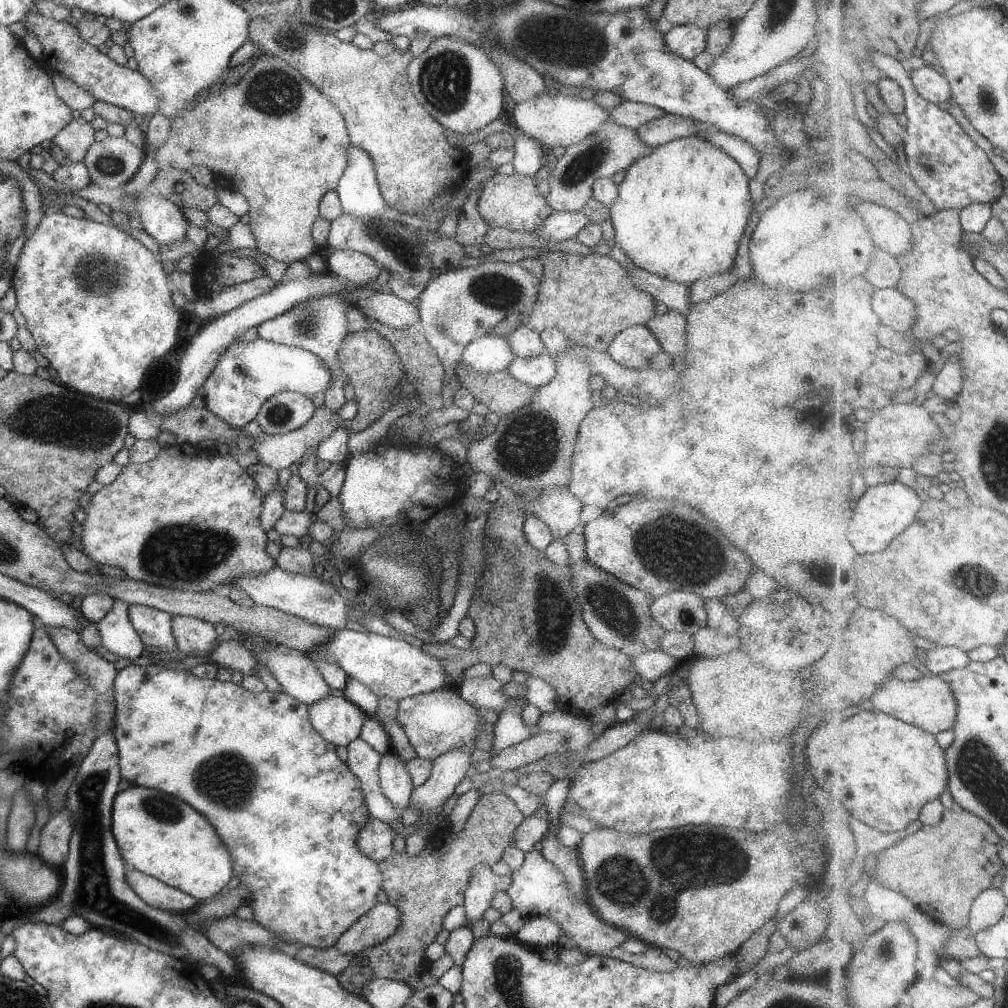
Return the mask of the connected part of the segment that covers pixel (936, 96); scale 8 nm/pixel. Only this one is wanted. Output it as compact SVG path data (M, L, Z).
M924 65L910 74L915 88L927 101L946 106L953 98L952 88L944 73L936 66Z

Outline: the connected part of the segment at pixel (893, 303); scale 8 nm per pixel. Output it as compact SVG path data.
M877 290L873 298L875 298L875 312L879 314L881 322L895 328L897 332L905 334L917 322L915 304L899 290Z

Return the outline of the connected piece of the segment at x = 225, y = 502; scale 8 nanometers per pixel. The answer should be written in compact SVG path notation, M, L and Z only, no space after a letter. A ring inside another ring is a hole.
M169 445L149 462L128 462L115 480L93 494L79 542L97 566L121 569L134 581L180 591L222 591L242 575L264 575L276 566L265 551L267 537L259 520L262 500L255 482L229 453L221 457L196 445Z

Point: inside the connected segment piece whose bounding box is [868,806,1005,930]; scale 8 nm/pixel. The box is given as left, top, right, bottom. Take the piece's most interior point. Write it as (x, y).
(943, 868)

